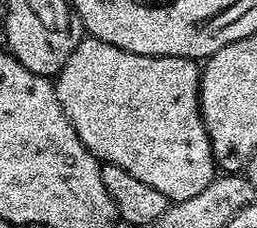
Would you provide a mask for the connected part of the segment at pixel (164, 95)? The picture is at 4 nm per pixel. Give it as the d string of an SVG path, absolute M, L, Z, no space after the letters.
M87 36L69 54L69 62L65 62L53 83L65 118L73 122L77 138L81 138L96 160L129 170L133 178L153 186L153 190L161 190L169 202L174 202L201 194L217 175L209 134L199 113L200 75L200 65L189 58L133 54L101 42L96 36Z

